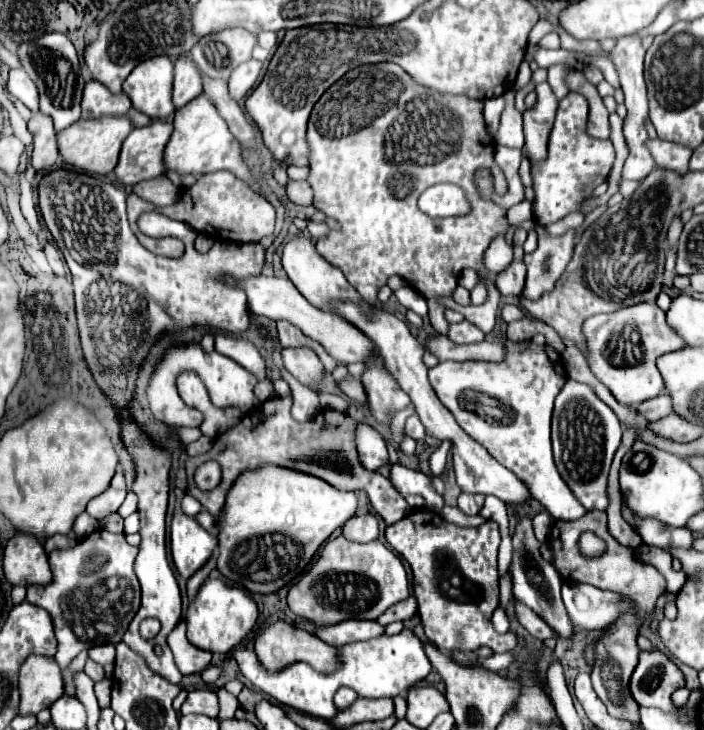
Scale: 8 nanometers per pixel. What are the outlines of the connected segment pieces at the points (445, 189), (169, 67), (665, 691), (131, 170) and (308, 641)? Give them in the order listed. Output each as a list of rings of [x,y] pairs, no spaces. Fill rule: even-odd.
[[[440,183],[426,189],[418,199],[418,207],[434,219],[462,217],[470,213],[466,193],[454,183]]]
[[[154,57],[142,61],[124,81],[124,93],[130,97],[132,107],[146,113],[152,119],[168,119],[176,107],[172,103],[172,83],[174,83],[174,63],[168,57]]]
[[[656,649],[650,653],[646,653],[646,651],[640,653],[638,667],[634,669],[632,679],[630,679],[630,693],[640,707],[654,707],[654,709],[660,709],[664,713],[678,713],[682,707],[678,707],[672,701],[672,693],[680,687],[684,687],[684,675],[664,653],[656,651]]]
[[[154,121],[148,127],[134,129],[122,145],[116,177],[124,185],[136,185],[166,173],[164,149],[170,141],[174,125],[168,121]]]
[[[276,621],[272,625],[268,625],[266,629],[262,629],[254,641],[254,651],[260,659],[260,663],[264,667],[268,667],[270,671],[278,671],[278,669],[284,669],[292,663],[298,663],[298,661],[306,661],[310,663],[316,671],[320,673],[330,673],[338,667],[338,655],[336,655],[336,647],[330,647],[326,645],[324,641],[320,641],[316,635],[304,631],[304,629],[298,629],[286,621]]]

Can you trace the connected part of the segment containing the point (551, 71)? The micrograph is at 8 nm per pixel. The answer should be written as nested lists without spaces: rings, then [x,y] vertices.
[[[552,65],[548,67],[548,83],[558,99],[562,99],[570,89],[566,83],[566,71],[574,71],[572,65]]]

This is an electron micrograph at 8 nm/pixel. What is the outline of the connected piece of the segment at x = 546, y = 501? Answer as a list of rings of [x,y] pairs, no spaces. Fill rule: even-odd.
[[[506,343],[508,359],[502,365],[480,361],[440,361],[428,369],[430,385],[436,397],[450,409],[458,425],[486,451],[510,469],[554,519],[574,521],[588,511],[574,499],[568,485],[562,481],[552,459],[550,439],[552,409],[558,391],[564,387],[568,375],[552,349],[536,347],[532,343]]]

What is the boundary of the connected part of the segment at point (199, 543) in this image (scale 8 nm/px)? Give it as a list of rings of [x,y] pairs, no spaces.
[[[176,513],[170,525],[172,561],[184,579],[192,577],[214,553],[218,539],[210,535],[194,517]]]

